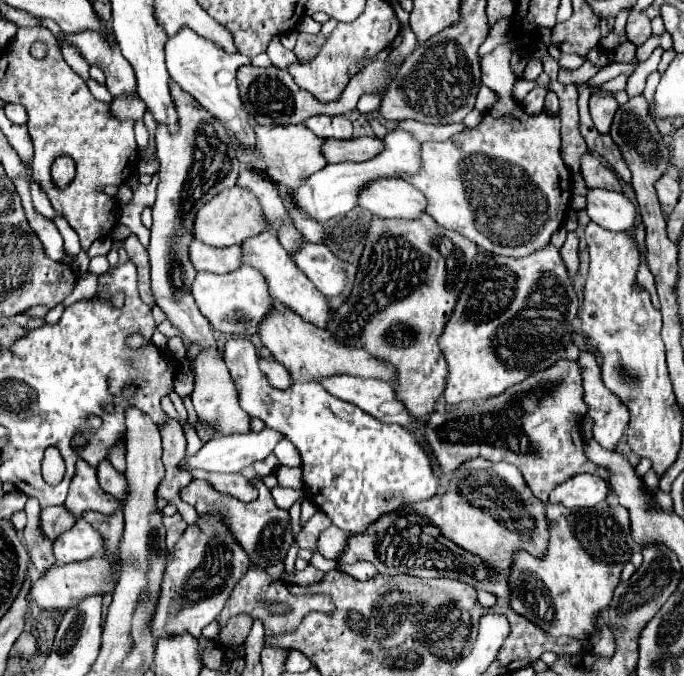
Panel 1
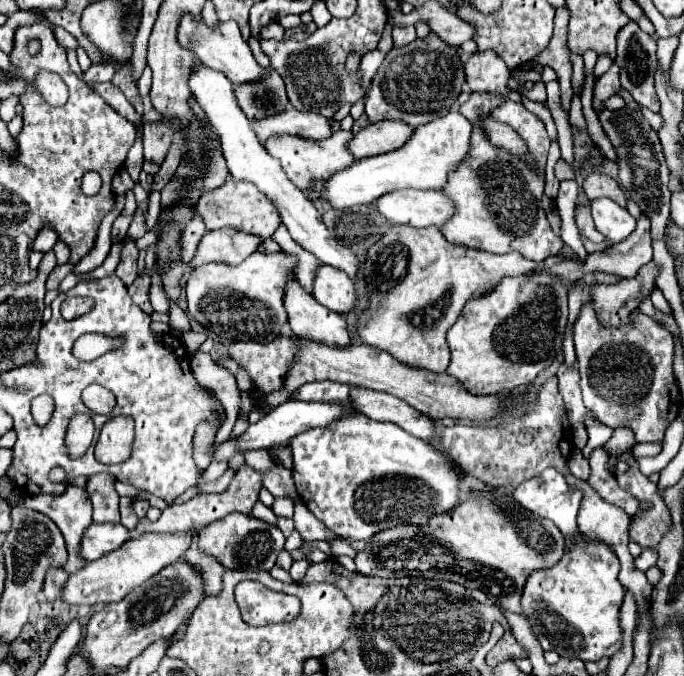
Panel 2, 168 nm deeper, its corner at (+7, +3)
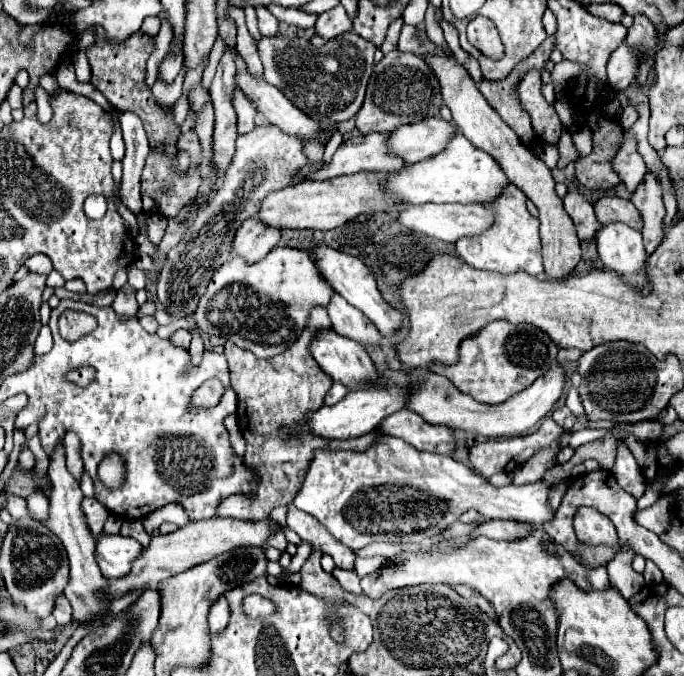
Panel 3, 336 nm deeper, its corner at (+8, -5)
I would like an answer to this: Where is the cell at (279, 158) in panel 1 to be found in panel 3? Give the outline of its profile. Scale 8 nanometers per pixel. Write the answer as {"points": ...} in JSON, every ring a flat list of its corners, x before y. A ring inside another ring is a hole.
{"points":[[371,132,365,136,347,138,335,152,329,166,321,166,311,178,313,180,331,180,345,174,357,174,357,172,389,172,399,170,399,166,405,166,405,160,401,156,395,156,387,148,389,134]]}

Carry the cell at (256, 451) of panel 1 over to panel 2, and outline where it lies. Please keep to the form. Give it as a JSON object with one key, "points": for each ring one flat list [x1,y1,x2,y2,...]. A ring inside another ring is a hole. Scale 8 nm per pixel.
{"points":[[288,400,284,404,280,404,276,410,270,410,262,420,258,420,256,424,250,424,248,430,238,436,238,438,228,438,222,444,210,444,210,456,216,460,230,460,236,454,246,454,250,450,266,450,274,444,286,444,292,436,300,434,302,430,314,428,314,426,326,426,332,420,340,418,342,408,336,404,322,404,322,402,296,402,296,400]]}

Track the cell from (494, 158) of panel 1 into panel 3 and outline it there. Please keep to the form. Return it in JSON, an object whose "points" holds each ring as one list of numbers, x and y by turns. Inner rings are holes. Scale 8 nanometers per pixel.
{"points":[[509,186,509,190,505,190,505,198,491,206,497,212,497,218,489,232,481,234,479,238,461,238,459,242,455,242,457,254,473,268,495,270,499,274,513,274,521,270,531,276,541,276,543,260,541,260,539,220,527,212,525,202,527,196,517,186]]}

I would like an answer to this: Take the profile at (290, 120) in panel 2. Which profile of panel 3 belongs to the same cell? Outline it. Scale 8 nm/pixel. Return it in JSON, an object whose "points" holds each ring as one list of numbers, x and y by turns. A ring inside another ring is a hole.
{"points":[[273,124,257,126,253,132,237,138,235,156,215,196,191,220,181,242,167,252,155,298,163,304,169,316,175,320,187,318,197,310,213,272,233,256,233,238,243,220,253,218,259,212,259,204,267,194,291,186,301,168,307,164,307,158,301,150,303,144,297,142,297,138,289,138,289,134,277,130]]}

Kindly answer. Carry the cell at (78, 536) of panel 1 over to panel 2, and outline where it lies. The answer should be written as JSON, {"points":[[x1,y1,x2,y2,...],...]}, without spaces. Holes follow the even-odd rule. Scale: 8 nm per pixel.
{"points":[[92,522,82,534,78,554,84,560,96,560,102,554,116,550,130,538,130,532,122,524,96,524]]}

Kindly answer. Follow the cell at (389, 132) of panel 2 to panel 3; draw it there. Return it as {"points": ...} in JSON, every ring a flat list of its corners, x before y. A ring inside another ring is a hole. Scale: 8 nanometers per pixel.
{"points":[[441,116,425,118,417,124,399,126,393,130,389,138,389,150,405,158,407,164,415,164,423,158,431,158,443,152,455,132,457,128]]}

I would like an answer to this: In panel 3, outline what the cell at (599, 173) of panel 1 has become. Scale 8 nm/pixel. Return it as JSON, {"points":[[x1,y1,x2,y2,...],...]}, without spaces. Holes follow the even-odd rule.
{"points":[[603,196,595,202,595,214,603,226,611,224,611,222,623,222,623,224,631,226,633,230,643,228,641,214,631,204,631,200,623,200,617,196]]}

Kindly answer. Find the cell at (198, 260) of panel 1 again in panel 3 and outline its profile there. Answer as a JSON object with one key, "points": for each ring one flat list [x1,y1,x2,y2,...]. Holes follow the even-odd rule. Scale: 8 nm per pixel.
{"points":[[249,218,237,230,233,250,247,262,257,262,277,246,279,238,281,238,279,228,273,228,261,222,259,218]]}

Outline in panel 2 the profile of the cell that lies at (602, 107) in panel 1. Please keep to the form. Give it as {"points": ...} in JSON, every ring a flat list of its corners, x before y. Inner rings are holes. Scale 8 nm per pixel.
{"points":[[612,64,610,70,608,70,604,76,600,76,600,78,596,80,596,86,594,86,594,100,592,100,594,110,596,110,596,112,606,110,604,102,606,102,610,96,618,94,620,88,622,88,622,86,620,86,620,80,618,80,618,66]]}

